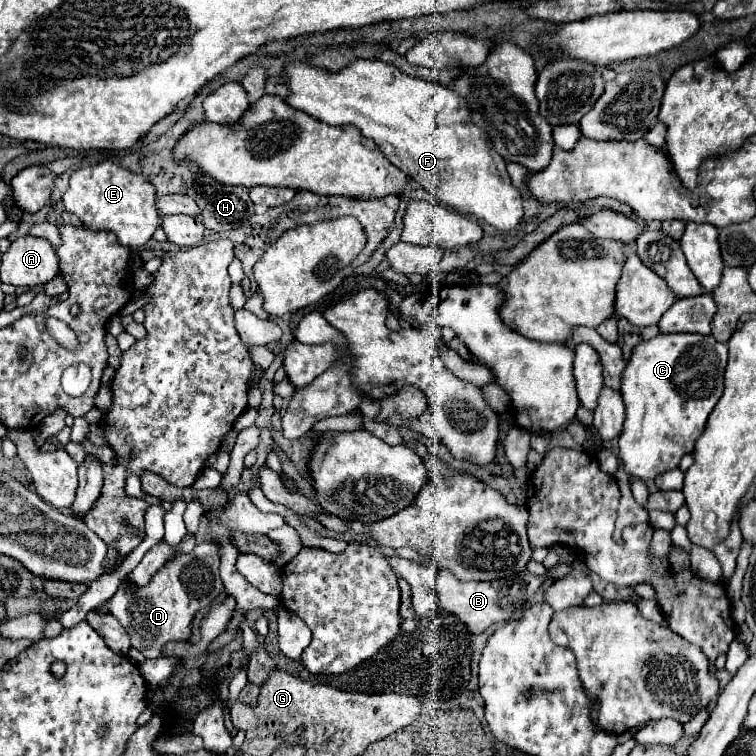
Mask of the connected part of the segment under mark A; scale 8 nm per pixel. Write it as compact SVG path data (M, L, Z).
M19 237L11 243L1 261L3 283L35 287L59 275L59 257L53 245L41 237Z

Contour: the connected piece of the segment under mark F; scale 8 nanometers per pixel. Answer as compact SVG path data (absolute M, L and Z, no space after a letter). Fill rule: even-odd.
M293 61L285 67L285 85L291 89L287 103L299 111L305 111L327 125L353 125L365 137L373 139L383 155L411 179L421 183L445 205L475 215L499 231L515 229L523 219L523 199L519 189L513 187L505 169L505 159L495 151L489 135L479 129L471 119L469 103L455 91L425 79L415 79L383 61L353 61L339 73L327 73L321 67L309 67Z

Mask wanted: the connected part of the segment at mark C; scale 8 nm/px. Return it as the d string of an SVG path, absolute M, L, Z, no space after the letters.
M677 333L643 341L635 347L621 383L621 395L625 401L627 417L623 433L619 437L619 457L625 463L625 471L637 479L653 479L659 473L677 469L683 455L693 451L697 437L703 433L705 423L723 393L723 373L727 367L727 345L719 343L713 335Z

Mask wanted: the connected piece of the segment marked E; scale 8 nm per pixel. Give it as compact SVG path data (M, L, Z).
M101 161L73 171L69 189L63 195L65 209L69 213L75 213L85 227L95 231L113 231L121 245L133 249L145 245L159 227L161 217L155 207L155 199L155 187L151 181L111 161Z

